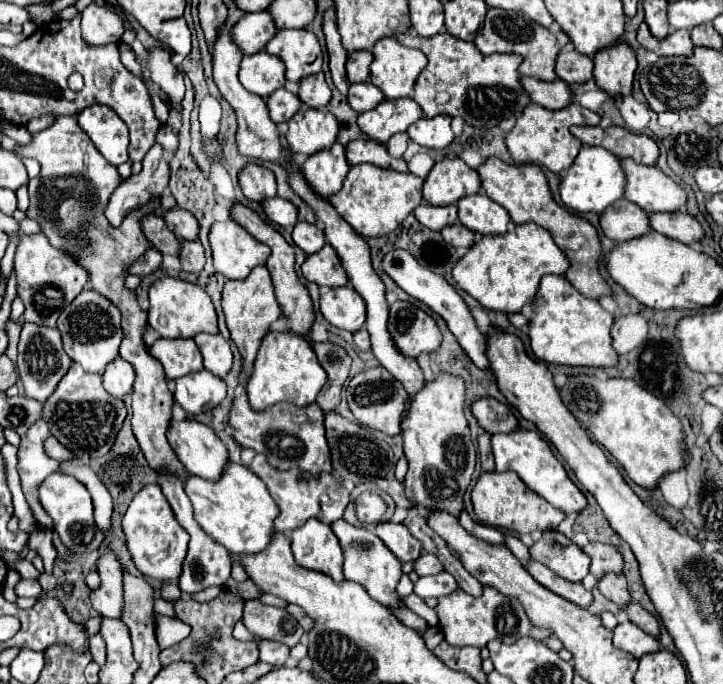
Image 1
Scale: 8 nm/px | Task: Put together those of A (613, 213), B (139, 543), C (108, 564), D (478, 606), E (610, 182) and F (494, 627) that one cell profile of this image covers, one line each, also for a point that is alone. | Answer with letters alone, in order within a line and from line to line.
A
B
C
D F
E

